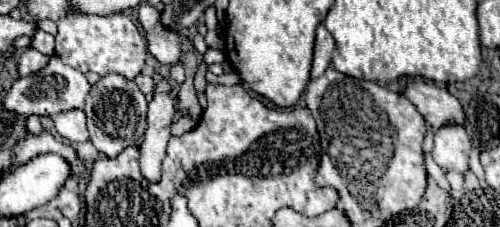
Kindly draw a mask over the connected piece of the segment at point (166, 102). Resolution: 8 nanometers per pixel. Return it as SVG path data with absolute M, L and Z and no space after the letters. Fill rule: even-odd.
M169 93L155 95L149 103L147 131L139 145L139 167L147 181L161 181L161 161L165 159L165 147L171 137L169 127L175 115L175 99Z

